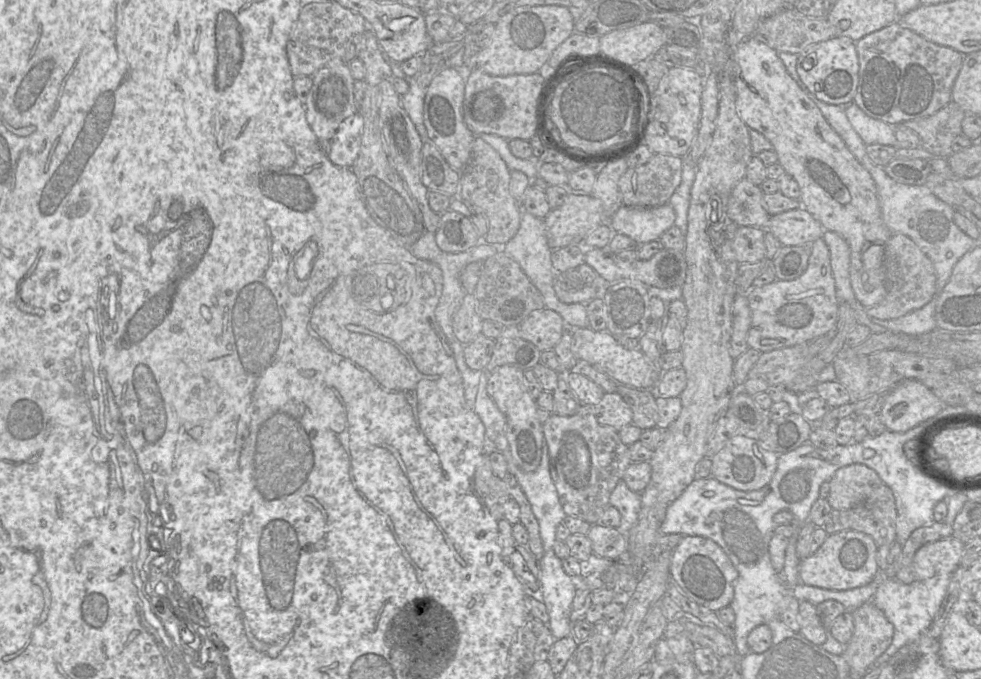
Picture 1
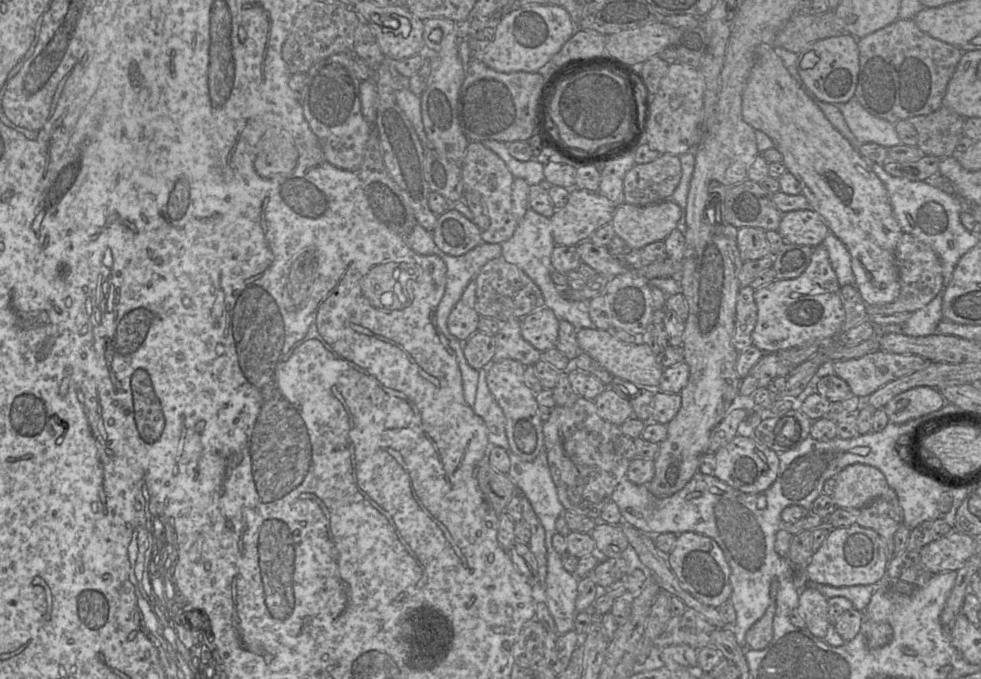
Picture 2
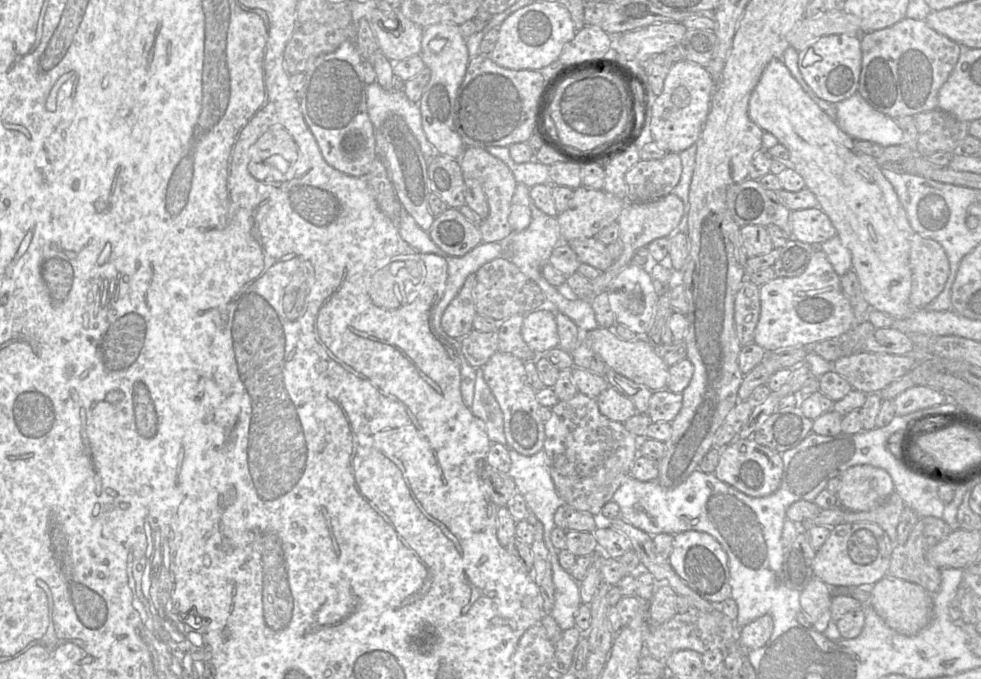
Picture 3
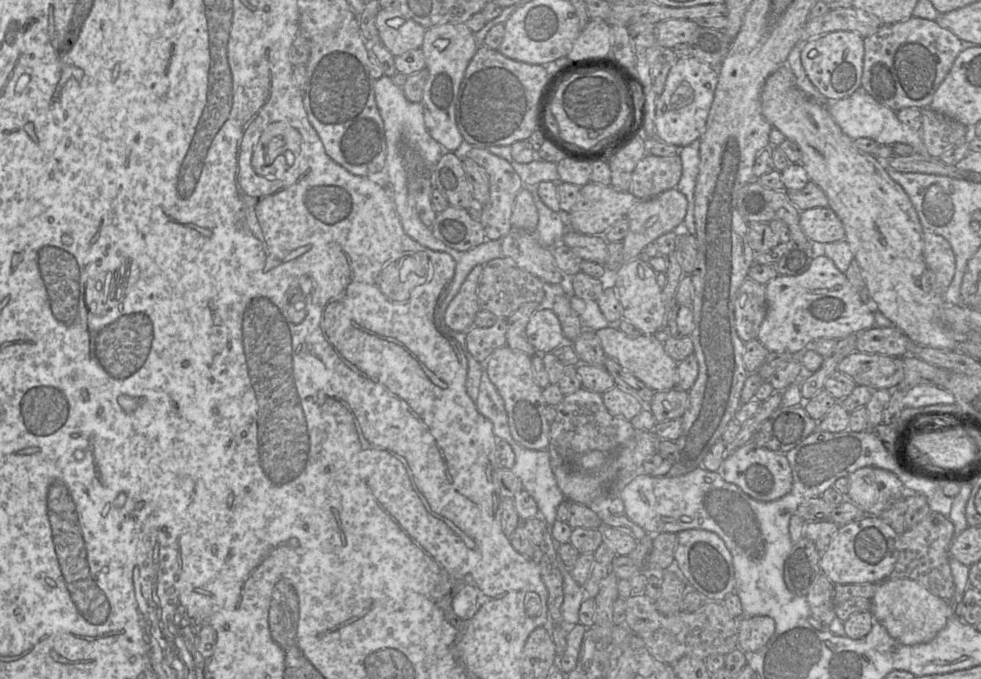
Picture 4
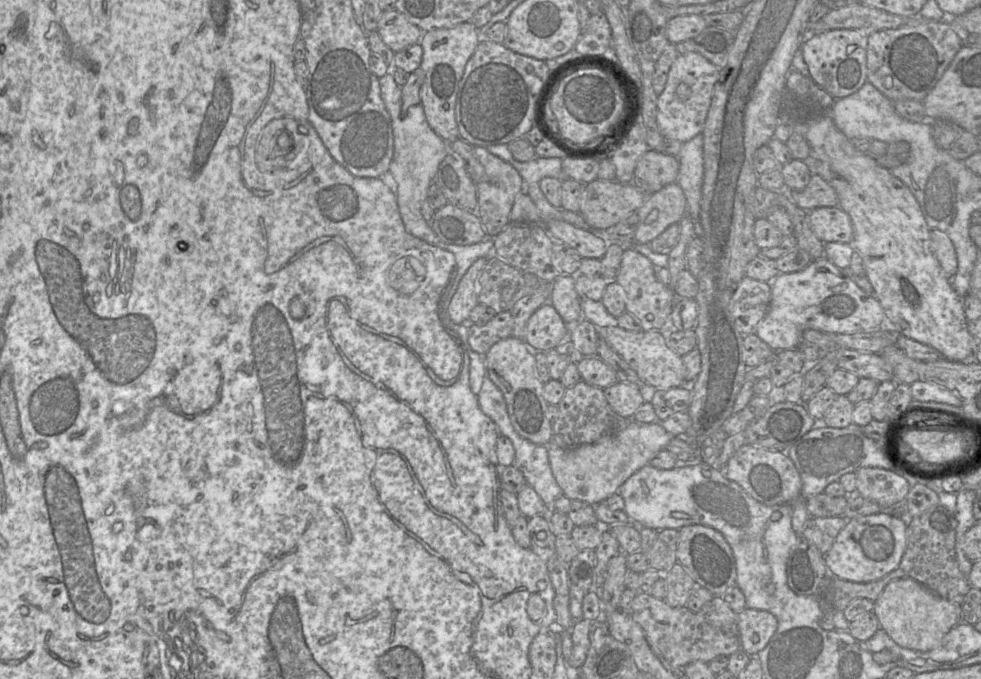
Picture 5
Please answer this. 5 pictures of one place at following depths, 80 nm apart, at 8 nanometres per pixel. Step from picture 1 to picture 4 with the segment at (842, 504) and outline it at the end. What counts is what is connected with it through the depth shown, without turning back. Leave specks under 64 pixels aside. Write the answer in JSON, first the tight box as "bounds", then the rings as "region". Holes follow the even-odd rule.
{"bounds":[846,467,906,515],"region":[[[862,467],[848,475],[849,489],[846,499],[866,515],[880,515],[901,498],[906,490],[892,472],[876,467]]]}

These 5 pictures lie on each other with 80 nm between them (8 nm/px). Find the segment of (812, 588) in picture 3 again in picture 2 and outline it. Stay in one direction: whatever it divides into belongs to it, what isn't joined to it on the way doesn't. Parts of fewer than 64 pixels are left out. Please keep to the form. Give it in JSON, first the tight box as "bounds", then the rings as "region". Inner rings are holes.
{"bounds":[797,586,830,639],"region":[[[807,586],[800,591],[797,609],[806,623],[806,628],[815,637],[823,639],[830,624],[828,599],[814,587]]]}

